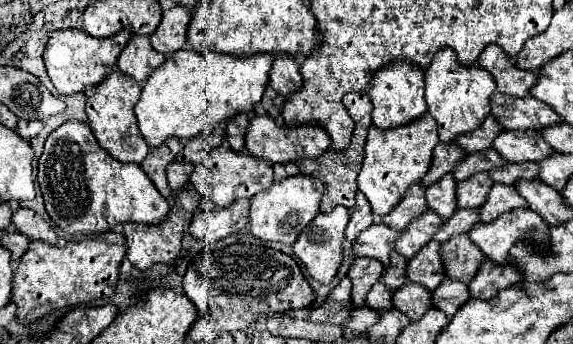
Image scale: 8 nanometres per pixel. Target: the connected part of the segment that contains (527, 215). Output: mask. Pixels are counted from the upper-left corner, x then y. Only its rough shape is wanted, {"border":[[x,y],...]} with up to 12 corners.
{"border":[[530,208],[474,224],[468,236],[488,260],[506,264],[532,230],[546,242],[546,222]]}

